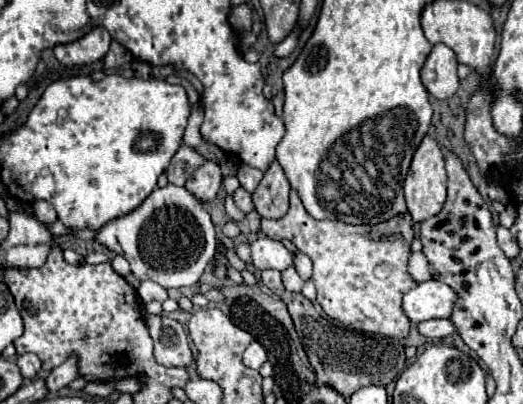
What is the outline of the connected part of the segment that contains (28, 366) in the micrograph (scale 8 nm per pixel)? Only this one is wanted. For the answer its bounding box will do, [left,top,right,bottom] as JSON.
[17,353,41,379]

